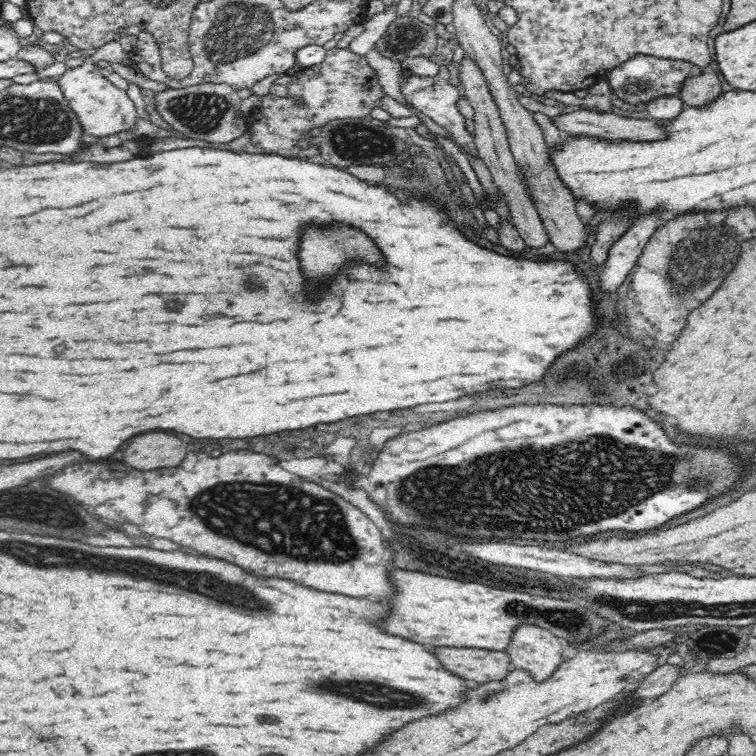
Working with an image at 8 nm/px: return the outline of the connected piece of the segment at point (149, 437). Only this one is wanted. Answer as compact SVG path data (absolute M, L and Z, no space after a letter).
M150 432L132 438L124 448L124 460L128 467L138 470L178 466L186 456L186 446L178 436Z

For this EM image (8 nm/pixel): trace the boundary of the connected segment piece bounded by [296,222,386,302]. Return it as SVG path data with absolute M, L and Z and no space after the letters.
M308 222L306 226L300 228L298 232L298 264L300 272L304 276L304 296L306 300L318 300L334 282L336 274L342 270L352 268L352 264L368 264L372 268L382 268L386 266L386 256L382 250L376 246L374 240L370 240L368 234L364 234L362 228L356 228L352 224L344 222L332 222L326 226L318 226Z

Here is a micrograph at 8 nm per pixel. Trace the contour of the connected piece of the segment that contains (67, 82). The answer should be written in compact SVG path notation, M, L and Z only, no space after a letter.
M91 61L75 68L68 68L58 80L63 96L76 114L84 134L100 139L120 132L134 132L137 117L134 103L124 90L120 90L98 73Z

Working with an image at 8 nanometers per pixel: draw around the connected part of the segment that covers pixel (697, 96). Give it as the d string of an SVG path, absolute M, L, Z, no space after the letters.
M705 69L702 73L687 76L682 88L680 88L680 98L688 106L700 106L710 100L714 100L722 92L720 80L710 69Z

